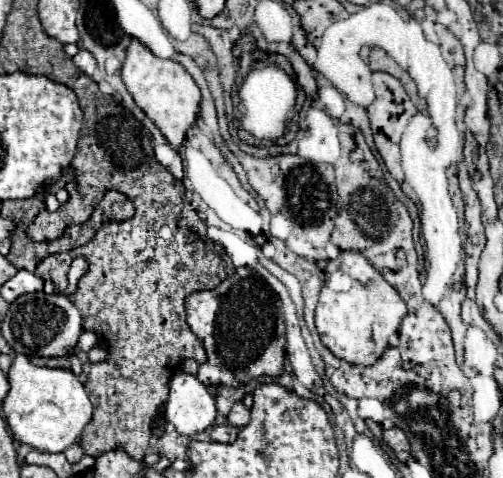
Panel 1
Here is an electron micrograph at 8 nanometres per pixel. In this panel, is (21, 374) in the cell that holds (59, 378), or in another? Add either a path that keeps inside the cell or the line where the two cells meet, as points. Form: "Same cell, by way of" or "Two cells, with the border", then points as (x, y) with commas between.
Same cell, by way of (40, 377)

